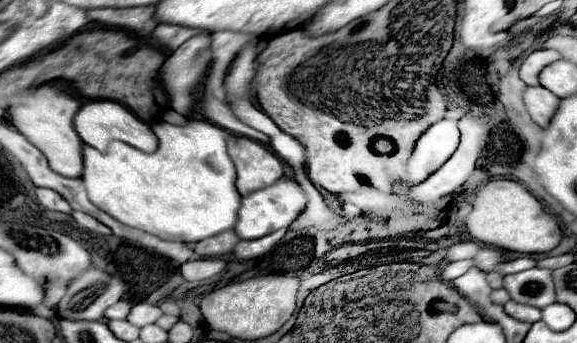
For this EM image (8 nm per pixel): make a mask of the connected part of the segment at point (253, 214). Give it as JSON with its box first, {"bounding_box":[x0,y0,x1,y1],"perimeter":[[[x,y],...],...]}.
{"bounding_box":[235,178,305,240],"perimeter":[[[279,178],[275,184],[243,196],[235,232],[241,240],[255,240],[267,236],[279,228],[287,228],[299,216],[303,206],[305,206],[305,194],[299,190],[299,186],[289,178]]]}

